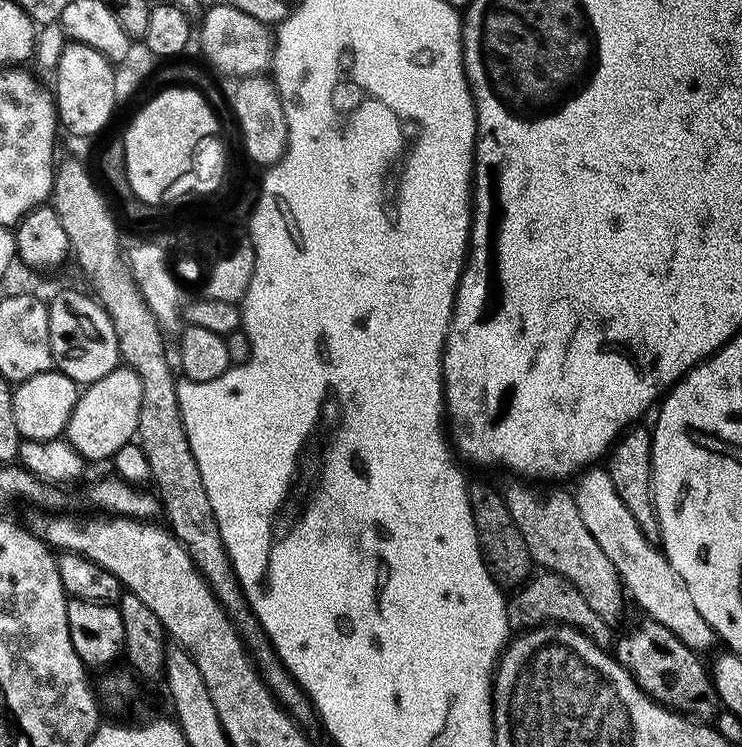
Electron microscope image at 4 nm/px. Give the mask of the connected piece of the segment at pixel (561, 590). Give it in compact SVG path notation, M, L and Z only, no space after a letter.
M537 571L528 577L522 585L523 591L528 591L529 600L507 601L508 627L512 630L530 629L545 622L553 624L567 624L569 628L576 628L583 636L590 637L596 644L608 646L613 643L614 632L611 632L609 621L604 620L594 610L590 610L590 602L582 598L578 586L574 586L566 578L553 572Z

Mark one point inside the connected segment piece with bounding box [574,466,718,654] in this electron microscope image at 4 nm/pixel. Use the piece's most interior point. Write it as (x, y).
(644, 570)

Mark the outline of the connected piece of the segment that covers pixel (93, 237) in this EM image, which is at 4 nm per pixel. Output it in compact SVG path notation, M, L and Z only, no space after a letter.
M76 160L59 161L50 204L56 209L58 222L62 222L62 230L66 230L68 246L74 253L74 260L76 256L85 278L92 283L91 291L95 299L99 300L112 320L121 361L127 367L133 368L142 382L142 406L138 410L135 439L148 463L151 483L156 483L155 491L162 505L162 516L164 512L165 518L168 519L167 527L191 554L196 569L204 575L204 581L210 585L218 602L224 607L224 613L232 619L232 624L240 633L240 639L244 641L257 668L260 669L264 685L271 690L276 701L297 724L308 726L308 723L314 720L312 701L300 689L300 684L288 672L283 662L276 657L276 649L268 641L268 635L258 618L250 611L244 591L236 581L228 552L224 549L222 534L218 530L218 522L214 518L214 510L206 498L200 467L198 462L194 462L194 454L182 426L182 414L176 393L178 380L177 377L172 377L168 352L164 349L166 336L161 331L155 314L148 308L139 286L133 280L122 248L120 252L120 232L116 229L116 220L112 217L103 194L96 189L91 174Z

